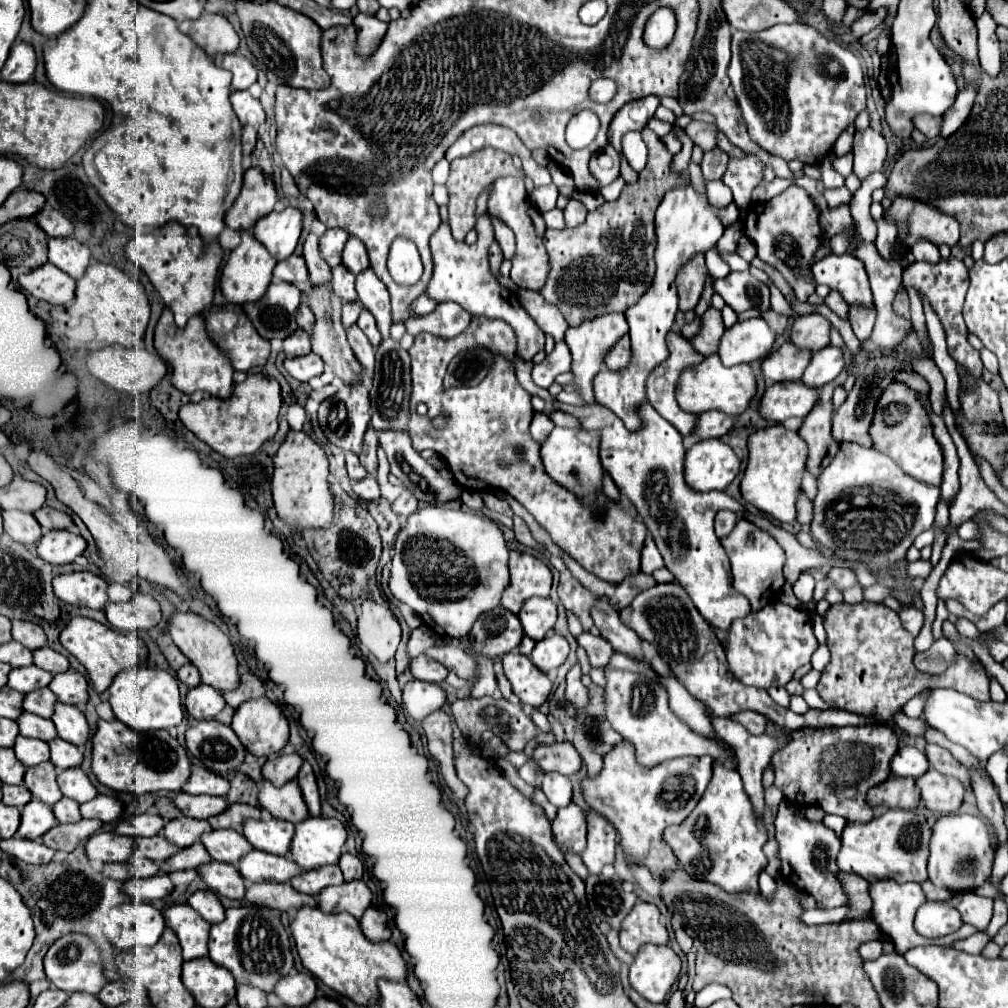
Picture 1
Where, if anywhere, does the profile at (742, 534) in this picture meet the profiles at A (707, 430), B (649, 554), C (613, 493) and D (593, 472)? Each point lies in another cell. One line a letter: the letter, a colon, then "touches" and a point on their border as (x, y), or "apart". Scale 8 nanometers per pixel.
A: apart
B: apart
C: apart
D: apart

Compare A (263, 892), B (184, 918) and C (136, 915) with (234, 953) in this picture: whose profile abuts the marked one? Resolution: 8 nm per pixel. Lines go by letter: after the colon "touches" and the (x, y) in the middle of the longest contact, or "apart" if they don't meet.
A: touches (261, 905)
B: touches (208, 940)
C: apart

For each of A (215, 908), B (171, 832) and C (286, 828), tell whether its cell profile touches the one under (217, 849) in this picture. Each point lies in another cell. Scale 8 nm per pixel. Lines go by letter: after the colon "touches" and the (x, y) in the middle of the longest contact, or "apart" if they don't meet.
A: apart
B: touches (205, 833)
C: touches (247, 839)

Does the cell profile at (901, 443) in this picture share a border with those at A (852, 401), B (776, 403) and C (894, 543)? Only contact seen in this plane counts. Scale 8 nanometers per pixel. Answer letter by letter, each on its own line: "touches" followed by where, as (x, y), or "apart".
A: touches (874, 412)
B: apart
C: touches (902, 468)

